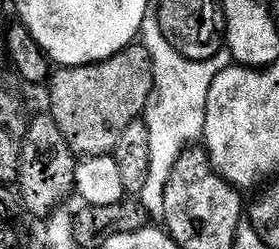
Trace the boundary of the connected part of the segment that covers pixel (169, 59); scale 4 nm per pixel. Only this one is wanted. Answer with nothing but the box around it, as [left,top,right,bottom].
[140,16,211,220]

